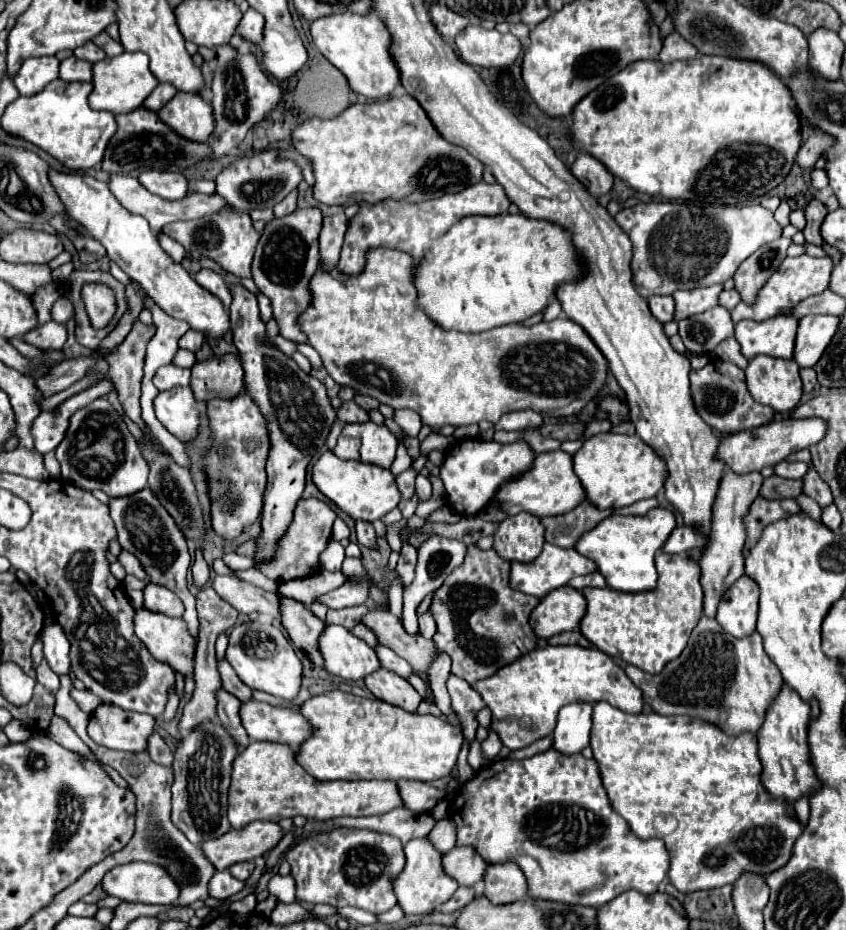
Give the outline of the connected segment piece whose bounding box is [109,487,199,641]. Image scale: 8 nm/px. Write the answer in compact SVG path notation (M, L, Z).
M145 487L143 491L137 491L135 495L123 497L123 499L111 499L109 501L109 509L111 509L111 519L115 523L117 529L117 537L123 549L131 551L141 565L145 567L145 571L149 573L153 583L161 583L165 587L169 587L185 605L185 613L183 619L191 631L191 635L195 635L197 641L197 611L195 611L195 597L187 587L187 569L191 567L191 555L185 543L185 535L179 531L179 527L175 525L175 521L171 519L171 515L167 515L167 509L159 503L159 499L155 499L153 491L149 487Z

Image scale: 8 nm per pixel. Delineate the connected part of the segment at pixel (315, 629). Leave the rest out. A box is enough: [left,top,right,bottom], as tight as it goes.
[279,597,323,665]

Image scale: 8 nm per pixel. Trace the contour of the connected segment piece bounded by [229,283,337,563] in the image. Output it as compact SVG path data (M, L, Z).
M241 283L229 285L229 291L233 295L233 303L229 309L233 343L243 355L241 359L245 369L245 385L251 391L255 403L259 405L263 417L267 419L267 429L271 437L271 451L267 459L267 491L261 513L261 533L257 537L255 547L255 563L269 563L277 553L279 539L287 533L295 505L303 495L305 469L313 453L317 453L323 447L329 429L337 417L335 409L329 403L325 385L313 379L311 375L303 373L297 367L297 363L285 357L279 349L263 343L263 339L267 337L265 323L259 317L255 295L249 293Z

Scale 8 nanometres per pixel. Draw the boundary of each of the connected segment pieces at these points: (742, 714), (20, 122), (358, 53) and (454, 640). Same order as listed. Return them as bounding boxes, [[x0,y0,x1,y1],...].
[[625,615,783,735],[1,79,117,169],[311,13,399,99],[429,545,539,685]]

